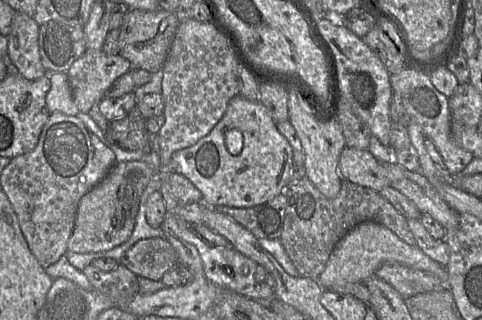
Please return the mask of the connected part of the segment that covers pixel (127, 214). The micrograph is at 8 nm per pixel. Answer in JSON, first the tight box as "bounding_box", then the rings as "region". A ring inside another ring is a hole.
{"bounding_box":[67,160,156,253],"region":[[[140,160],[115,163],[110,173],[79,201],[67,251],[93,253],[110,250],[129,239],[135,226],[140,196],[156,170]]]}

